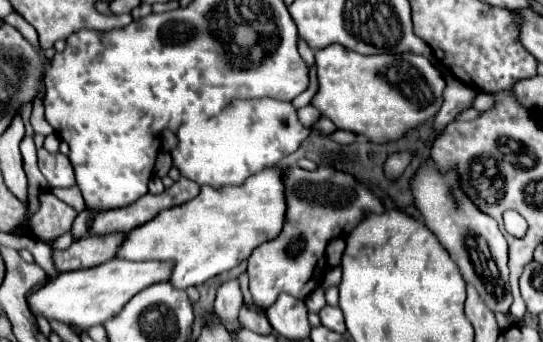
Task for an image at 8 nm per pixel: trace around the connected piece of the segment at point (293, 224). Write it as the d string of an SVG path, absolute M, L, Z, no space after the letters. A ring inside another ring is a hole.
M319 166L315 172L303 168L283 170L285 186L285 224L281 234L265 244L257 246L249 256L249 292L259 308L269 308L279 294L295 296L305 300L325 276L327 260L325 246L339 236L347 236L357 222L363 218L365 210L375 214L385 212L383 200L365 184L361 184L353 174L335 170L331 166Z

